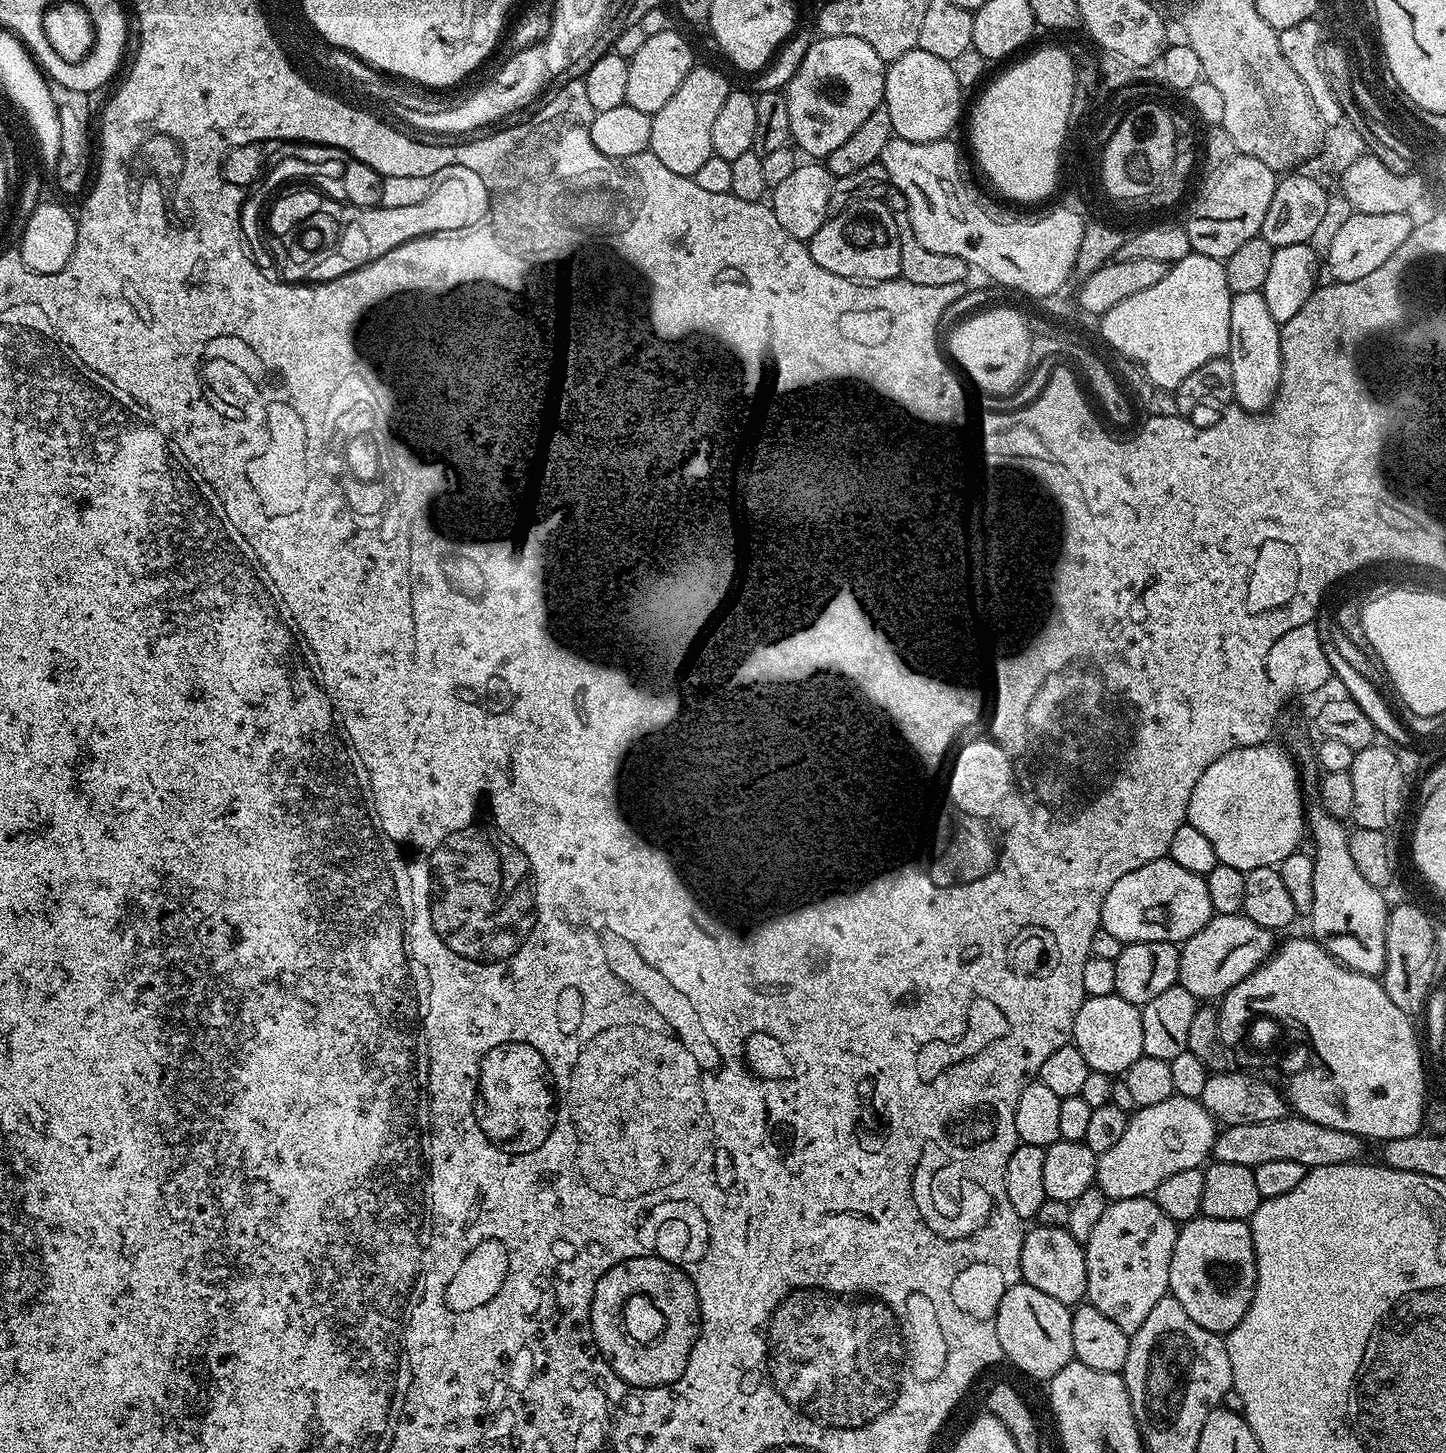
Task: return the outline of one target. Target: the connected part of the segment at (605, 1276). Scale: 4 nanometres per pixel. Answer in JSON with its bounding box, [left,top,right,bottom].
[584,1248,704,1392]

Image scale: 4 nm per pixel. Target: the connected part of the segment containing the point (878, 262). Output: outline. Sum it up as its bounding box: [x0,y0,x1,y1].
[806,200,902,282]

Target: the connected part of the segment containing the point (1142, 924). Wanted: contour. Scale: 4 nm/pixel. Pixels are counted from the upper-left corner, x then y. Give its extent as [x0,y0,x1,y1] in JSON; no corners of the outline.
[1100,858,1213,944]

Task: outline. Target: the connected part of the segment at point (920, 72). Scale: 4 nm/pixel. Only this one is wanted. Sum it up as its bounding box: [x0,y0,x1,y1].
[882,47,962,142]

